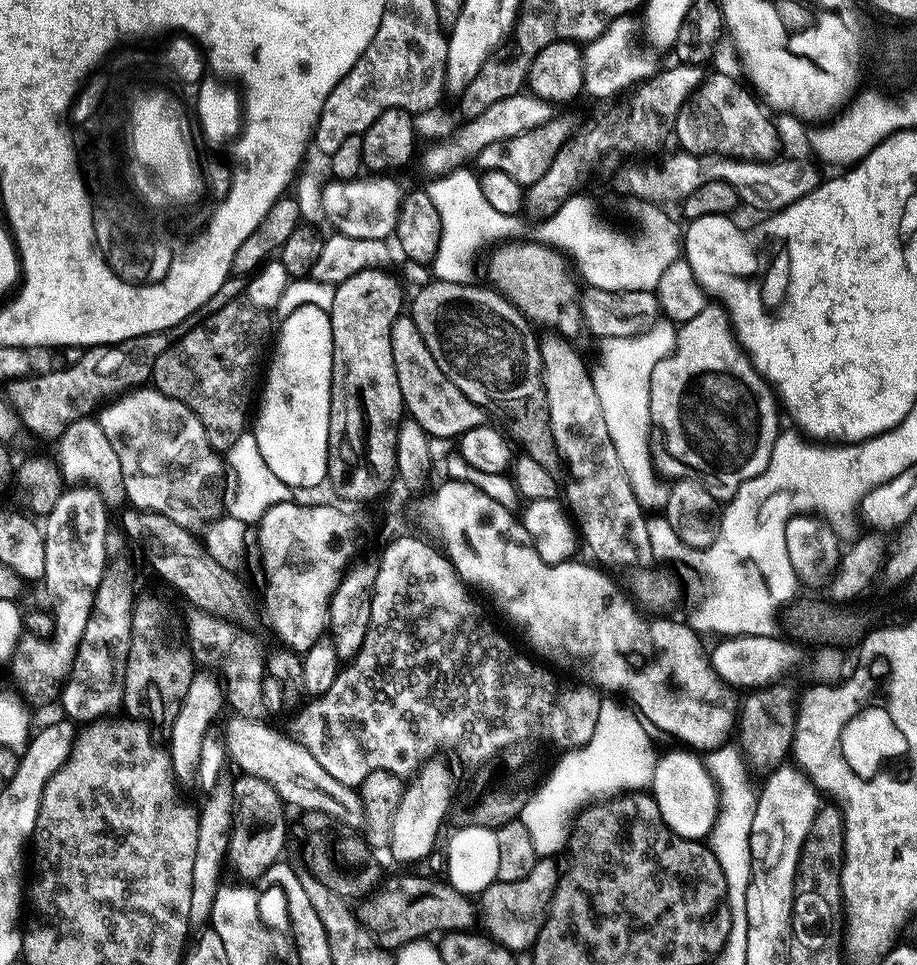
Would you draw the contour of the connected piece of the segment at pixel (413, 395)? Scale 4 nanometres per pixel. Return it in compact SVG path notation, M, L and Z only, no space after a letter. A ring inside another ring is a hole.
M401 314L391 327L391 350L394 355L394 368L398 373L398 386L402 390L405 411L409 417L423 426L424 420L420 416L444 416L444 412L464 412L464 408L475 408L476 403L471 403L454 382L450 382L445 372L438 368L434 356L426 347L415 326L411 315ZM448 404L456 404L456 408L448 408Z

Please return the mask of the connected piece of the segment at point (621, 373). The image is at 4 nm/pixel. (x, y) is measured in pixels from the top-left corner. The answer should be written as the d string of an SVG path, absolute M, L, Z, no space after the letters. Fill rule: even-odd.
M667 318L656 323L637 336L603 337L600 344L600 361L591 369L592 381L602 402L602 418L606 418L606 430L610 430L610 442L618 450L622 470L630 478L630 490L638 498L641 508L649 513L659 513L668 501L669 485L658 478L652 466L648 449L648 433L654 427L650 410L650 374L662 358L666 358L676 345L677 325Z

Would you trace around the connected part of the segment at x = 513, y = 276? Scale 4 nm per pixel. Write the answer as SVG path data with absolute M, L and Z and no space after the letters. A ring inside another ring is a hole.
M516 242L501 243L488 264L488 274L497 293L507 298L533 325L557 324L560 330L567 324L579 325L581 289L576 288L578 280L566 256L543 242L512 243Z

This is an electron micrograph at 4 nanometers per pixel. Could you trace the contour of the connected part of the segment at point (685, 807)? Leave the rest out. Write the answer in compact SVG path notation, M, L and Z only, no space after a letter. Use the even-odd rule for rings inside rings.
M695 751L668 752L656 761L656 769L652 775L650 795L658 802L658 810L662 810L662 818L674 834L687 840L703 841L716 821L718 797L716 783L704 766L703 759Z

